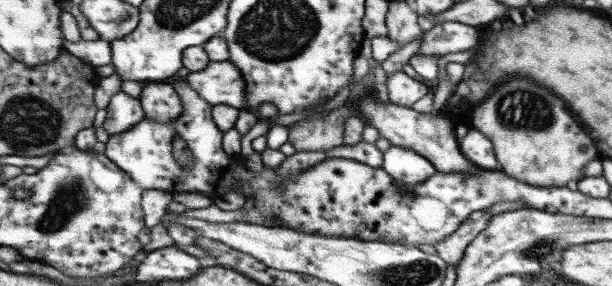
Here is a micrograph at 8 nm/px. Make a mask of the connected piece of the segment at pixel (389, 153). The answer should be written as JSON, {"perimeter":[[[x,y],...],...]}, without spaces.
{"perimeter":[[[390,144],[382,157],[381,168],[404,190],[424,182],[435,172],[434,166],[425,157],[405,147]]]}

